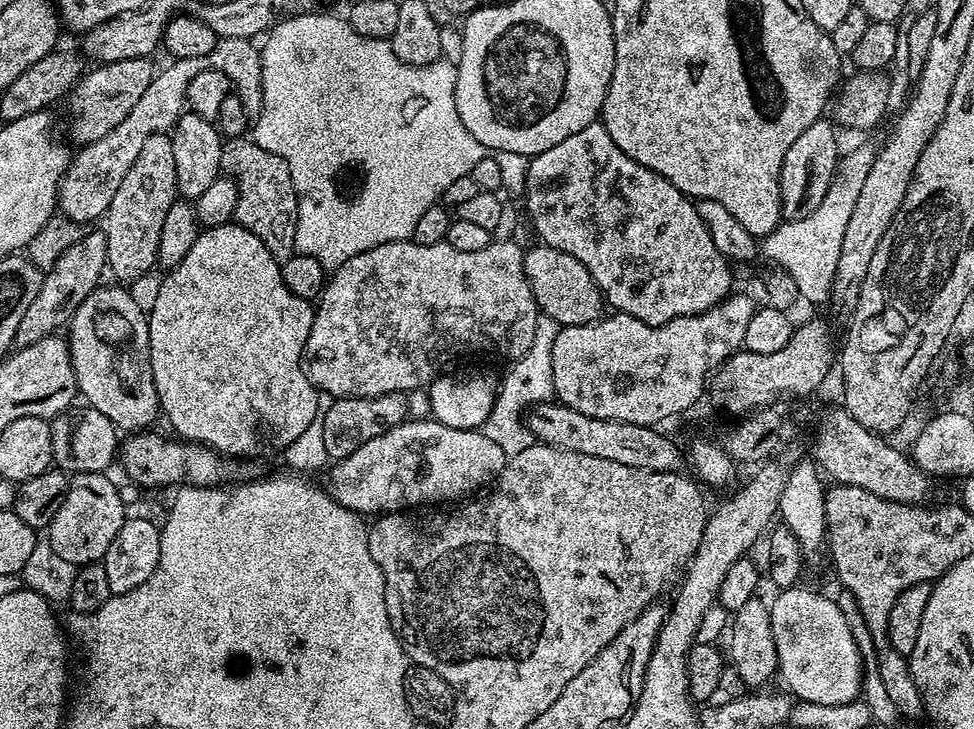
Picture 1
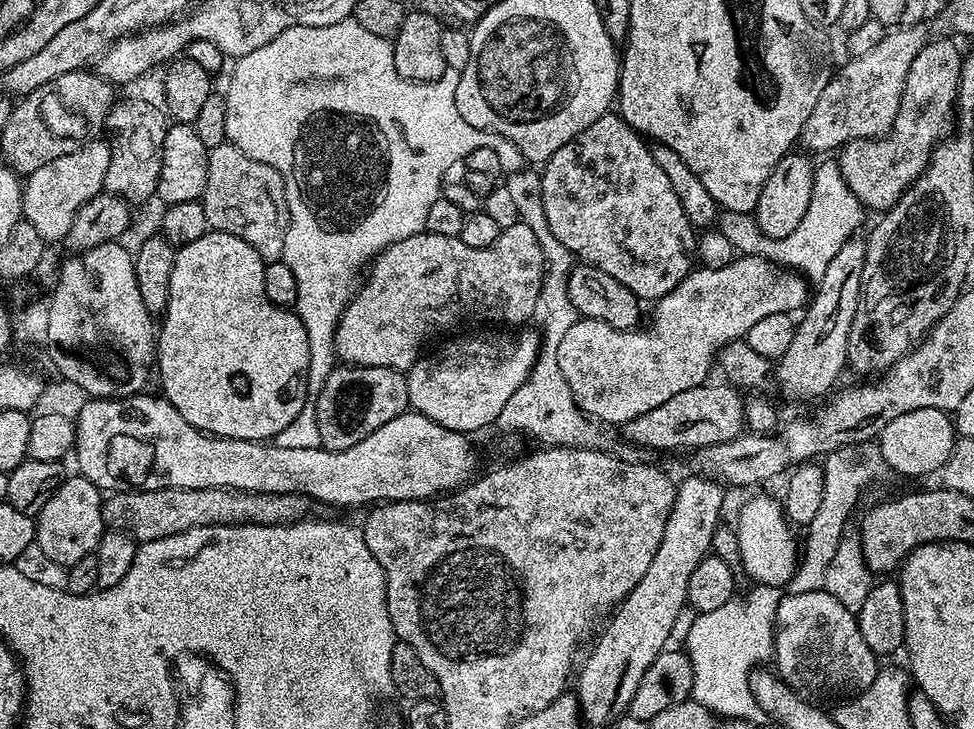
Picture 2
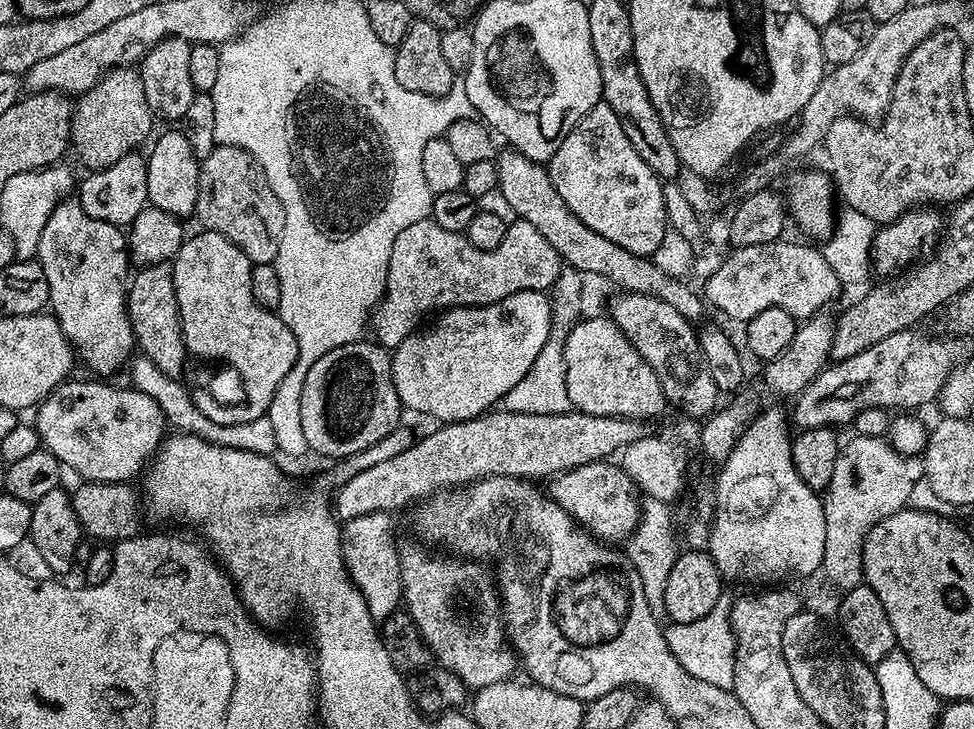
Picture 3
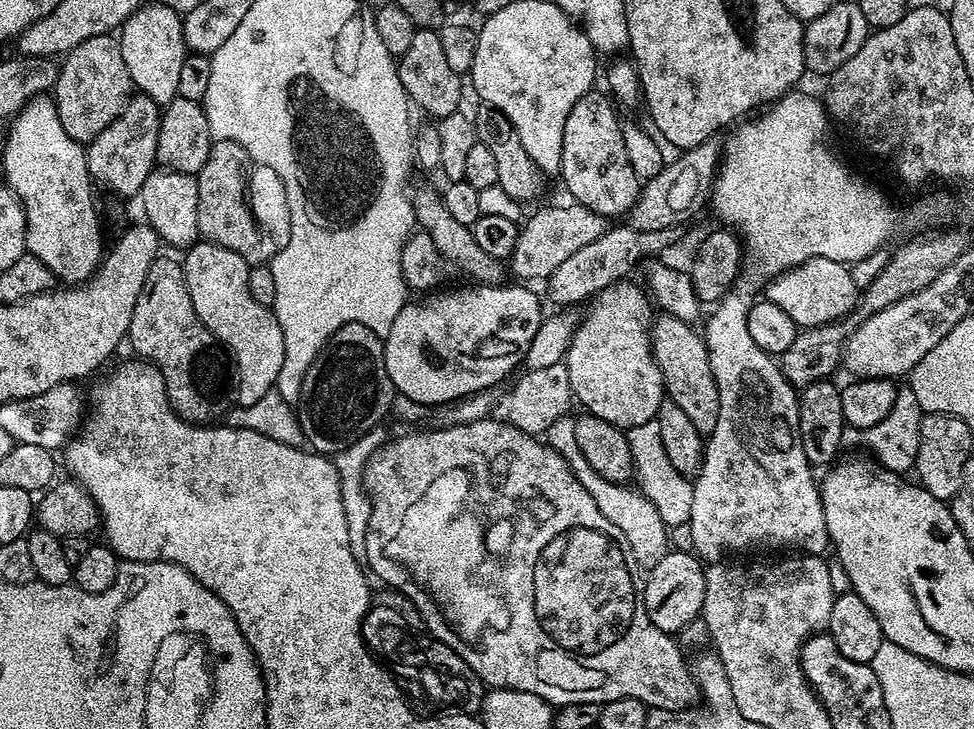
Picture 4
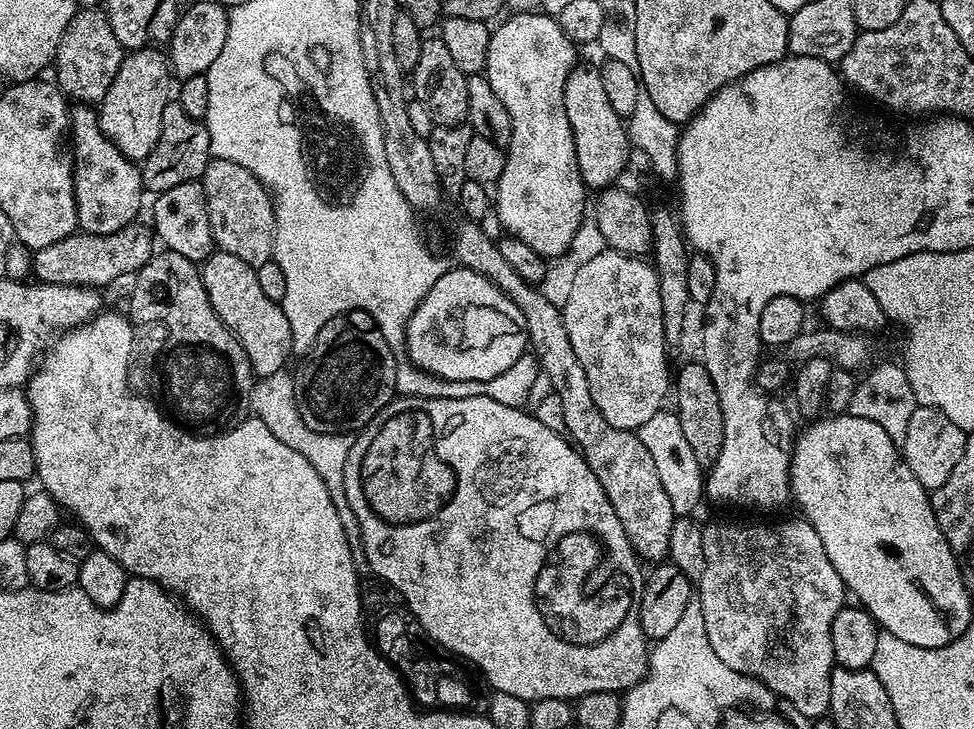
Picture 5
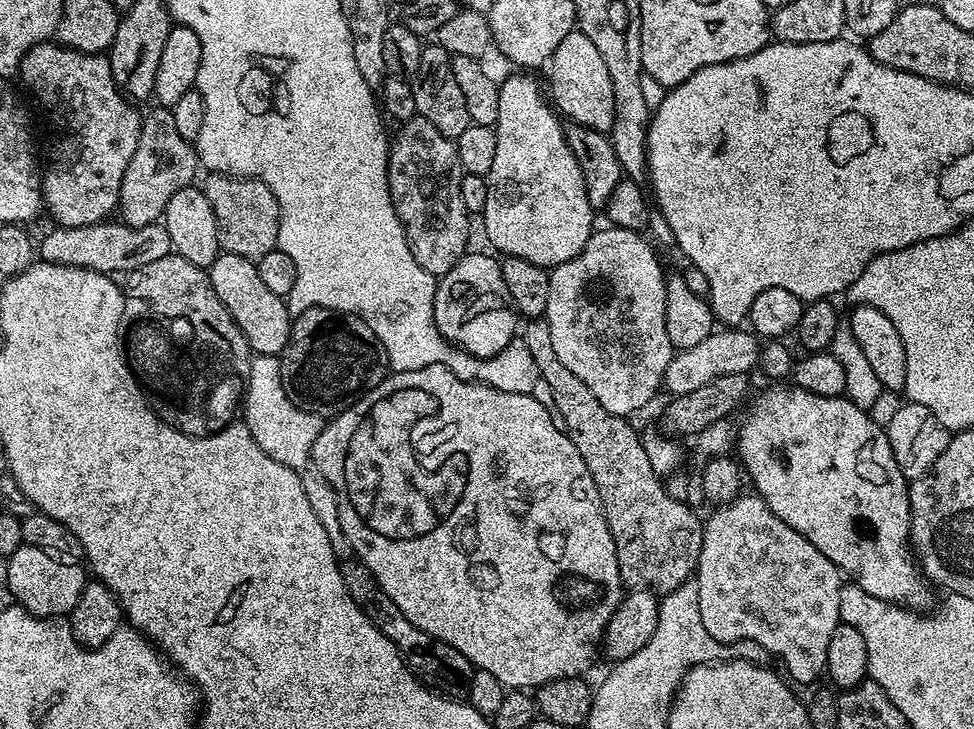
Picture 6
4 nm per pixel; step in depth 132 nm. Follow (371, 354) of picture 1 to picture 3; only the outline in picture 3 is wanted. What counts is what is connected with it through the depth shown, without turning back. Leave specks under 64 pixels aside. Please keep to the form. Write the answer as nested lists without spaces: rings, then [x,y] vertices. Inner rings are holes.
[[[431,218],[414,222],[414,226],[406,226],[406,230],[394,238],[394,250],[390,250],[384,299],[374,309],[375,343],[394,350],[433,314],[450,308],[493,304],[519,292],[548,290],[559,278],[561,269],[562,261],[554,246],[525,220],[513,219],[506,238],[502,238],[494,250],[478,250],[467,235],[442,230]]]

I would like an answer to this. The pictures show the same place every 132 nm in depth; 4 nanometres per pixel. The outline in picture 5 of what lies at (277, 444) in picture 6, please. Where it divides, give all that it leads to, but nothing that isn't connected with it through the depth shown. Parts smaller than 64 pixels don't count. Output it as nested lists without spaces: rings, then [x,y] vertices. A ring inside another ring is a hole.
[[[288,370],[259,377],[250,388],[251,415],[258,417],[266,425],[266,430],[270,430],[274,438],[278,438],[278,442],[286,442],[290,450],[298,450],[298,454],[302,454],[302,458],[306,458],[306,462],[310,462],[310,466],[318,470],[318,478],[325,483],[330,502],[334,502],[338,510],[338,518],[342,518],[342,530],[346,530],[350,538],[359,537],[358,522],[354,518],[354,510],[350,510],[346,502],[346,490],[344,489],[346,458],[350,454],[353,437],[347,432],[310,430],[310,426],[302,422],[300,411],[296,409],[296,396],[292,392],[293,379],[293,373]]]

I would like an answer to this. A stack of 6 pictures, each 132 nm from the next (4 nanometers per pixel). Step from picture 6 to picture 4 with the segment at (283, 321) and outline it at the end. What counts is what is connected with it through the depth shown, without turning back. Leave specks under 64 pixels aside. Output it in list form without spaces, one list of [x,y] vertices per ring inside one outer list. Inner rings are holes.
[[[197,242],[183,253],[182,267],[186,286],[190,290],[190,302],[194,302],[194,314],[198,314],[202,326],[206,326],[206,330],[220,341],[234,365],[234,372],[240,375],[239,407],[254,406],[258,398],[275,389],[278,370],[282,370],[286,354],[286,346],[282,342],[282,326],[278,326],[276,313],[271,308],[262,306],[262,302],[254,302],[248,281],[250,266],[242,257],[234,254],[234,250],[226,250],[226,246]]]

